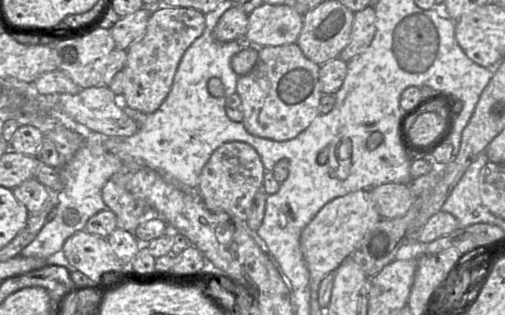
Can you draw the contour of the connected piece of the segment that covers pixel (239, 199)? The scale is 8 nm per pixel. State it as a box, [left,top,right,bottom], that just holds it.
[198,141,264,221]

